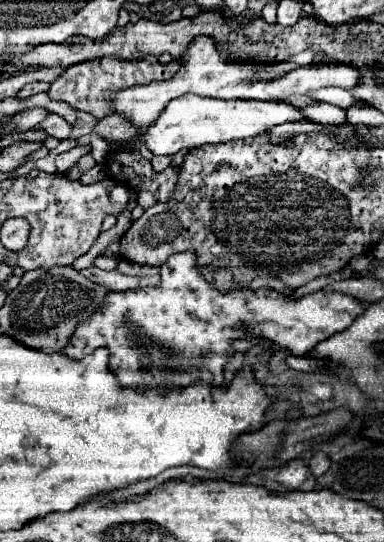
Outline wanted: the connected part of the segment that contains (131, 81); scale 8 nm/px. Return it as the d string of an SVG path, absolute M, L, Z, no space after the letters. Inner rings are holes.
M147 56L143 60L119 60L119 58L97 58L91 62L81 62L75 66L69 66L65 70L63 76L59 76L53 84L51 90L47 92L49 98L53 100L61 100L71 104L77 110L83 110L91 116L95 116L97 120L113 114L111 110L111 94L115 94L115 90L123 90L127 86L139 86L139 84L147 84L147 82L157 82L157 80L167 80L173 78L179 72L179 62L169 62L169 64L159 64L155 56Z

